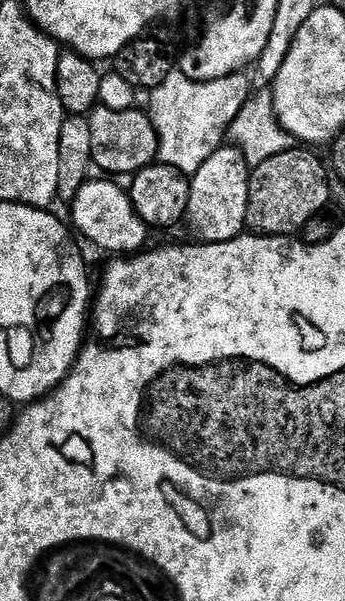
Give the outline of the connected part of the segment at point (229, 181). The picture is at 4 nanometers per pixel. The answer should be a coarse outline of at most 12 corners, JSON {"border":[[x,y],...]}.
{"border":[[225,144],[190,177],[198,243],[246,229],[250,167]]}

